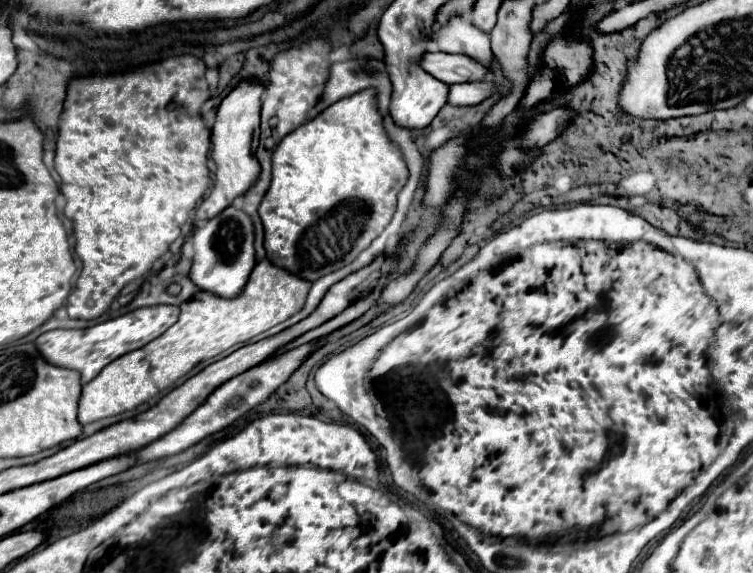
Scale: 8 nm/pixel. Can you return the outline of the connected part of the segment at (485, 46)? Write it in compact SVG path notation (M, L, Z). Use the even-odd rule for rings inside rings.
M455 15L453 19L449 19L437 33L437 47L439 51L447 53L465 53L487 65L493 59L489 35L485 31L479 31L471 23L469 15Z

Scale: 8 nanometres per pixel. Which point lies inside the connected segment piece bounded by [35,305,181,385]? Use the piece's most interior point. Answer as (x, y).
(86, 350)

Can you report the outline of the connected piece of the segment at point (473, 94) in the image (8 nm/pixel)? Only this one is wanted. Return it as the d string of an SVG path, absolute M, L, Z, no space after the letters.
M479 81L479 83L461 83L461 85L451 85L449 89L449 101L451 105L479 105L487 97L495 95L499 85L495 81Z

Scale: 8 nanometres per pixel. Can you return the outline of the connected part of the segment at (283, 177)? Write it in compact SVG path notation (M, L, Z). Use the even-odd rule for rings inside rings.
M363 89L351 97L339 99L291 131L291 135L275 149L273 181L259 207L265 227L267 259L307 281L317 281L319 277L349 265L391 221L397 193L407 183L407 175L409 169L405 157L383 127L377 91Z

